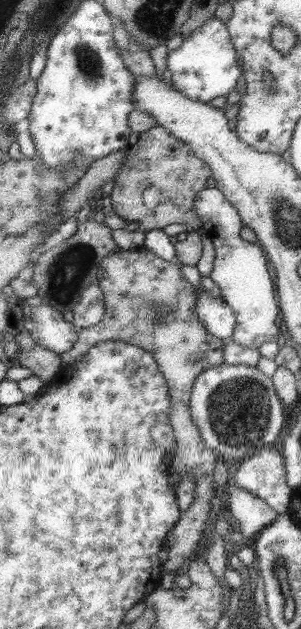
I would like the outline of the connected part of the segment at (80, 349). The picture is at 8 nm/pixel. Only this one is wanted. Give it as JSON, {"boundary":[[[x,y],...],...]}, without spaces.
{"boundary":[[[139,248],[134,251],[116,249],[100,261],[98,267],[98,286],[103,294],[104,311],[102,319],[78,331],[76,345],[71,351],[59,356],[60,371],[79,363],[87,351],[97,343],[105,341],[123,341],[150,354],[159,372],[166,381],[171,399],[170,420],[175,432],[174,451],[171,452],[170,468],[177,473],[192,472],[194,479],[194,498],[190,506],[180,511],[178,522],[172,527],[171,543],[168,545],[164,571],[183,571],[188,564],[200,533],[207,530],[212,521],[217,494],[212,480],[212,472],[216,456],[204,444],[196,428],[190,411],[191,391],[195,379],[207,368],[222,365],[224,340],[211,336],[204,329],[195,312],[198,303],[198,292],[195,285],[189,282],[182,270],[174,261],[162,260],[148,249]]]}

